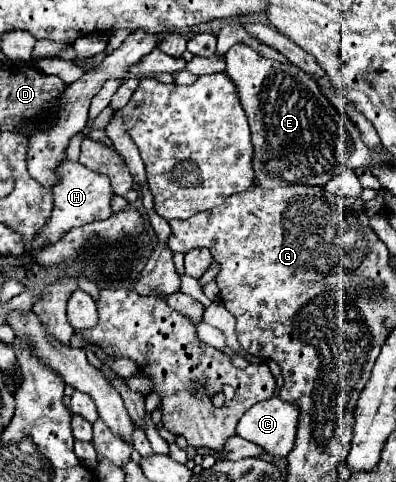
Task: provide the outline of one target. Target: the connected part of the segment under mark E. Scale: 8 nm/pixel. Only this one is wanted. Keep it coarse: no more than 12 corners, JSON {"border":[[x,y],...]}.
{"border":[[231,47],[255,187],[369,167],[305,71]]}

